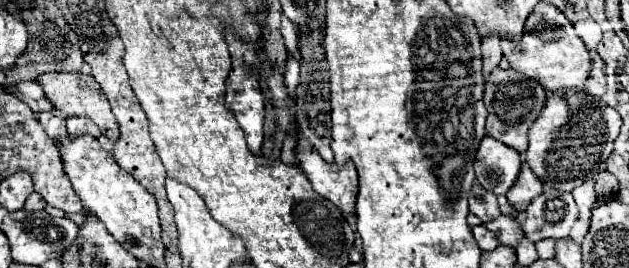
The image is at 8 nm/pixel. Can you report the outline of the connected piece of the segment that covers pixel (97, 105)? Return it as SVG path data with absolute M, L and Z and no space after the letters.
M43 73L37 77L37 83L41 85L41 89L45 91L45 97L53 103L55 109L59 109L61 113L69 115L69 117L91 117L93 123L97 123L97 127L101 129L101 133L111 139L117 141L119 137L119 123L115 121L115 115L111 113L109 101L105 97L105 93L99 89L99 83L95 83L95 79L91 75L83 75L83 73Z

